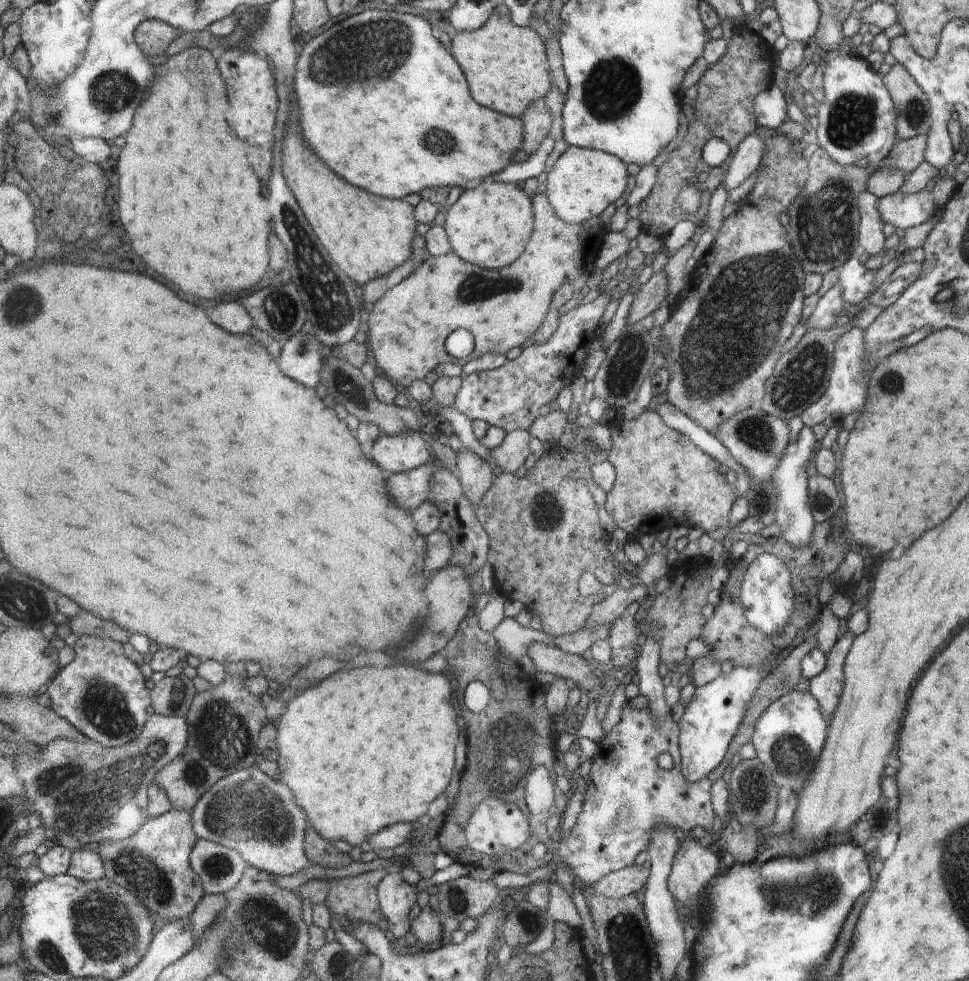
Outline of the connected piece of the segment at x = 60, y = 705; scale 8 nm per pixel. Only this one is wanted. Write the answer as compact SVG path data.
M80 637L74 648L77 653L75 660L61 670L47 690L53 710L96 743L106 746L131 744L144 733L151 718L148 708L153 706L153 692L146 686L142 670L126 656L123 644L113 639Z

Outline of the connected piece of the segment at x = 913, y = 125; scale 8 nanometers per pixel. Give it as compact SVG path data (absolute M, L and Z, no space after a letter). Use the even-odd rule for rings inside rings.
M896 64L885 75L885 82L892 101L896 104L896 138L914 139L928 134L931 106L910 72Z

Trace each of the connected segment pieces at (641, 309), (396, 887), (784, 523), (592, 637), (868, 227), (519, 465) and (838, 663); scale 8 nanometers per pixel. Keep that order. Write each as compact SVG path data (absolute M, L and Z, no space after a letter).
M664 272L655 273L648 281L642 282L640 296L634 298L626 326L644 322L660 308L667 296L667 281Z
M400 873L384 876L378 886L377 898L383 919L396 938L404 937L410 931L408 916L417 902L416 891L416 885L407 884Z
M804 426L800 430L798 440L787 446L777 468L769 478L767 484L771 490L764 490L773 491L775 523L782 531L781 536L799 549L809 546L816 527L815 514L809 504L809 481L812 474L808 474L808 470L812 470L812 461L816 459L817 454L816 446L820 445L820 438L816 438L816 430L813 430L812 426Z
M612 623L590 625L575 634L553 638L553 642L555 647L567 654L583 656L594 642L608 638L611 626Z
M865 191L859 198L860 221L858 230L859 248L868 253L870 257L880 254L885 248L883 228L886 222L880 212L880 199L874 194Z
M526 430L509 431L504 438L504 442L491 450L492 463L488 462L488 464L499 472L511 474L522 472L525 460L531 453L529 449L530 438L531 435Z
M851 631L844 632L844 636L826 654L827 669L810 679L809 692L820 703L821 710L827 720L834 712L834 708L840 700L840 694L842 694L842 684L844 684L843 666L846 664L848 648L850 648L854 636Z

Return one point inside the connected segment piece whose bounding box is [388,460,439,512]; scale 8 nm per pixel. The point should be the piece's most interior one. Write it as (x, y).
(410, 490)

